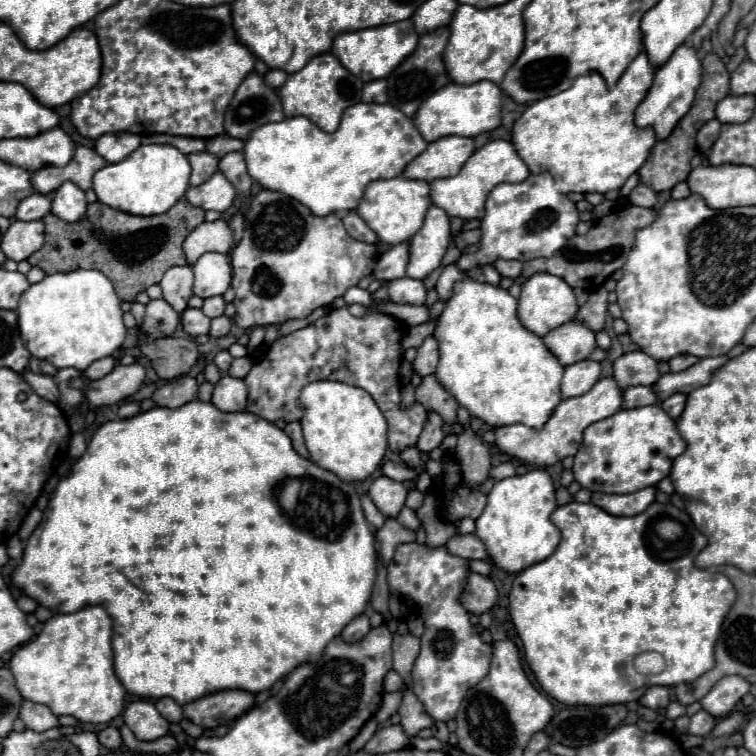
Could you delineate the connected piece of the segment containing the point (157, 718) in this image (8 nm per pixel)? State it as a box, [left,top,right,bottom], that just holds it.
[123,700,169,742]

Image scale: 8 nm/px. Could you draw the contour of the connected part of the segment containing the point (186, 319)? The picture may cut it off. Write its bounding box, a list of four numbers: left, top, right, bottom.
[181,308,211,336]

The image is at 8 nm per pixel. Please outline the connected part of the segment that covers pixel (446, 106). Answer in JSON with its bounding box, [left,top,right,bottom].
[415,80,503,142]

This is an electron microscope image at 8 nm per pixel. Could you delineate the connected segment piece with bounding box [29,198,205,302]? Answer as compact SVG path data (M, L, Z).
M185 198L179 200L171 210L159 216L133 216L121 210L113 210L101 202L89 204L85 218L79 222L63 222L53 214L43 218L45 222L45 244L33 256L31 266L39 266L45 274L73 272L77 268L93 268L103 272L115 286L121 300L133 302L135 296L157 284L171 266L185 266L183 240L205 222L205 210L191 206Z

